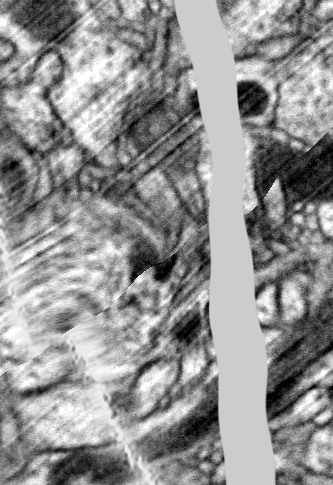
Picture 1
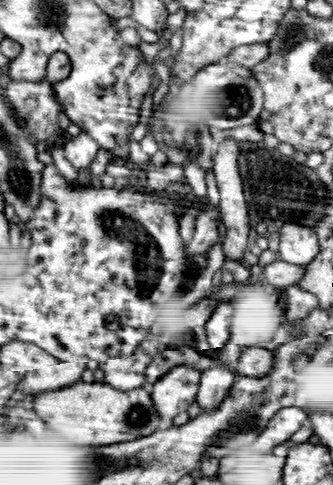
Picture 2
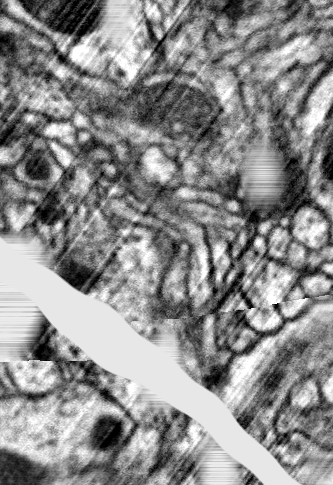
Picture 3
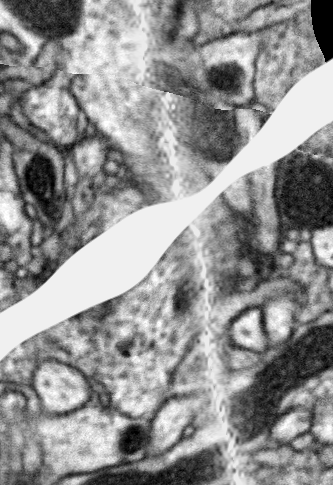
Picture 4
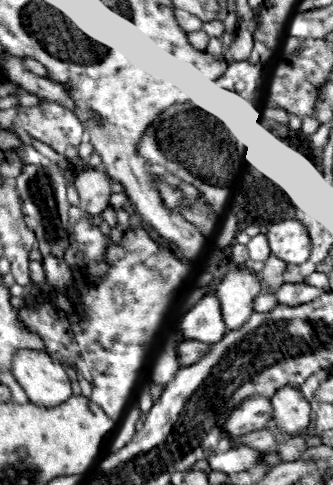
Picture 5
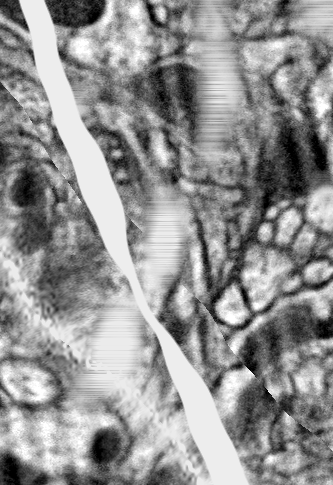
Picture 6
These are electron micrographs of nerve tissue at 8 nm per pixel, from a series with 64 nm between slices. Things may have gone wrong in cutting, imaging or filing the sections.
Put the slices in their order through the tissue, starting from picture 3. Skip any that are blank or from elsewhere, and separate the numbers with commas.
3, 6, 5, 4, 1, 2

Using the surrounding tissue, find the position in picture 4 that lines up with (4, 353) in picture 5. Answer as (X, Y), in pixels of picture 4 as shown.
(24, 362)

